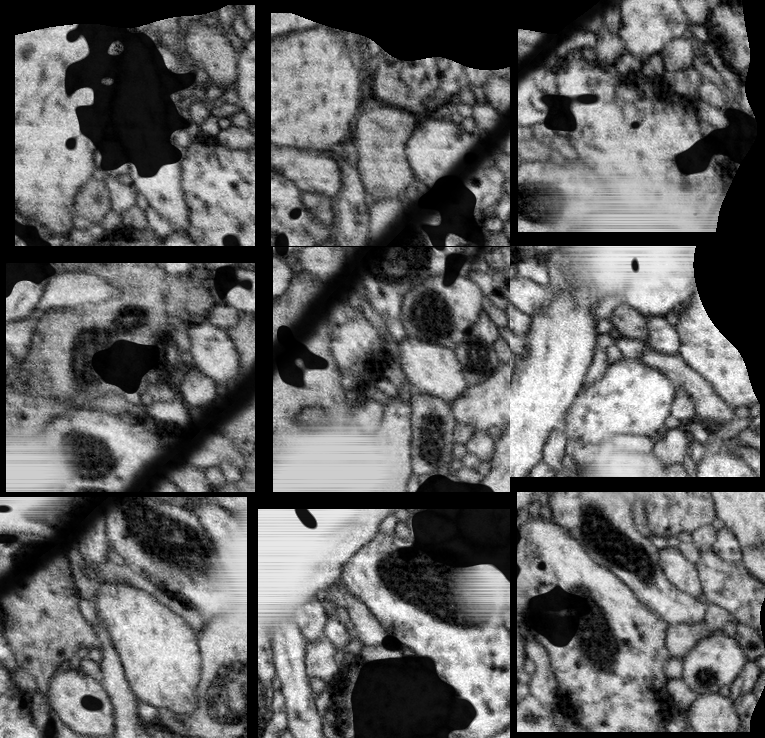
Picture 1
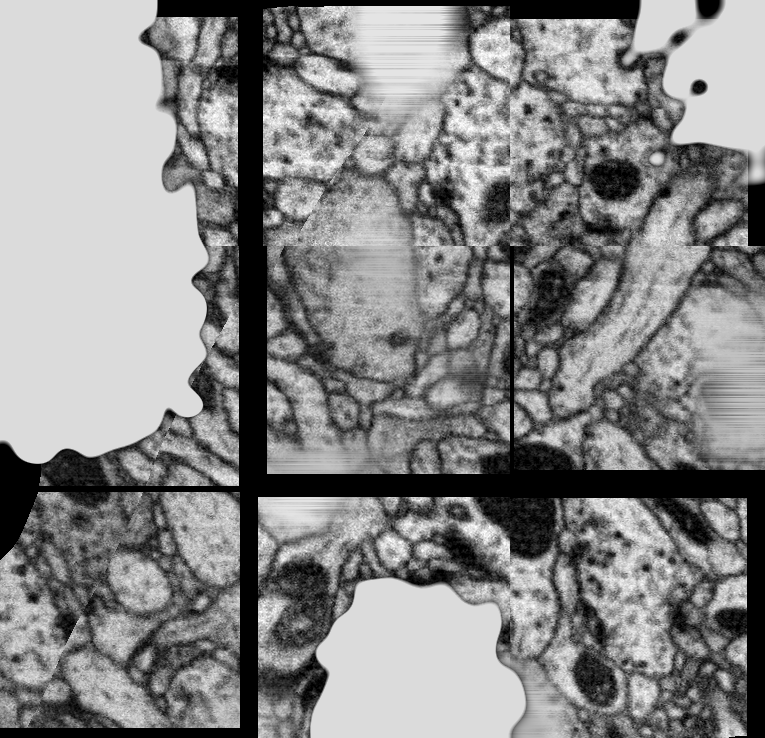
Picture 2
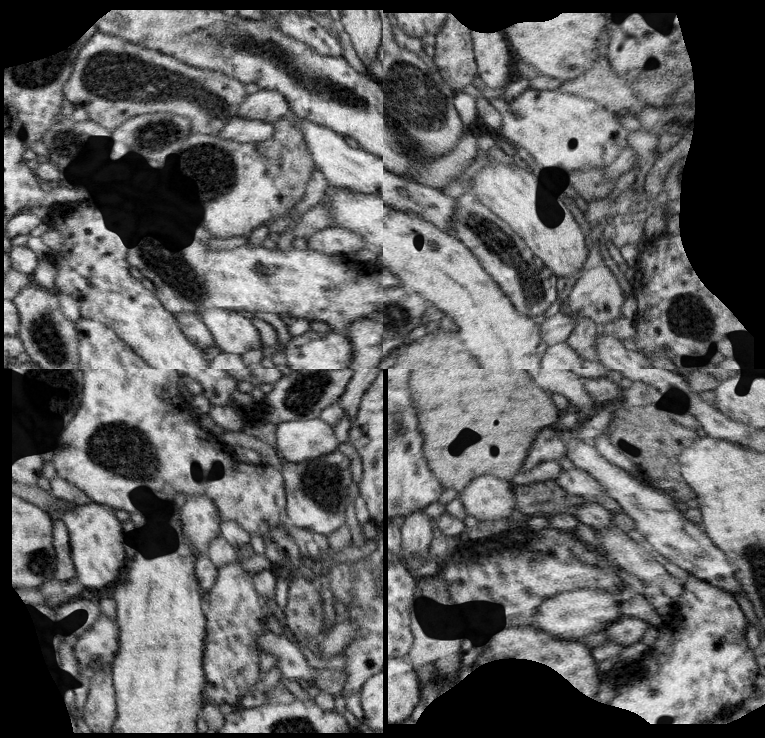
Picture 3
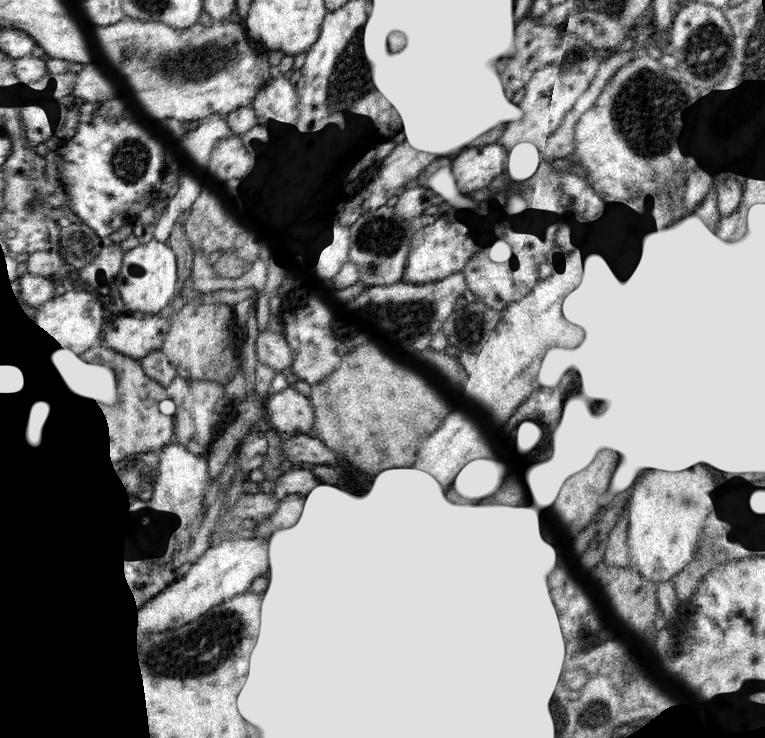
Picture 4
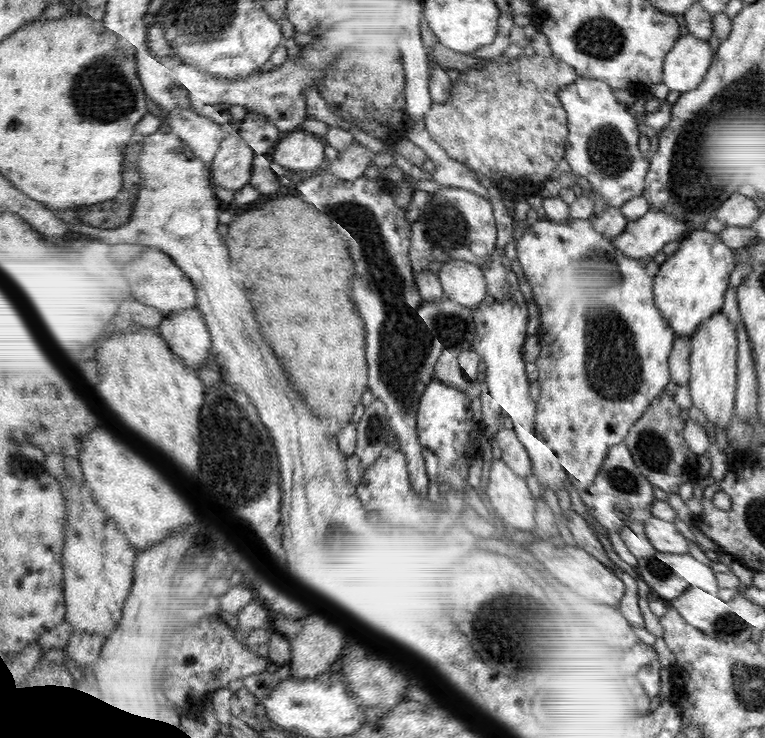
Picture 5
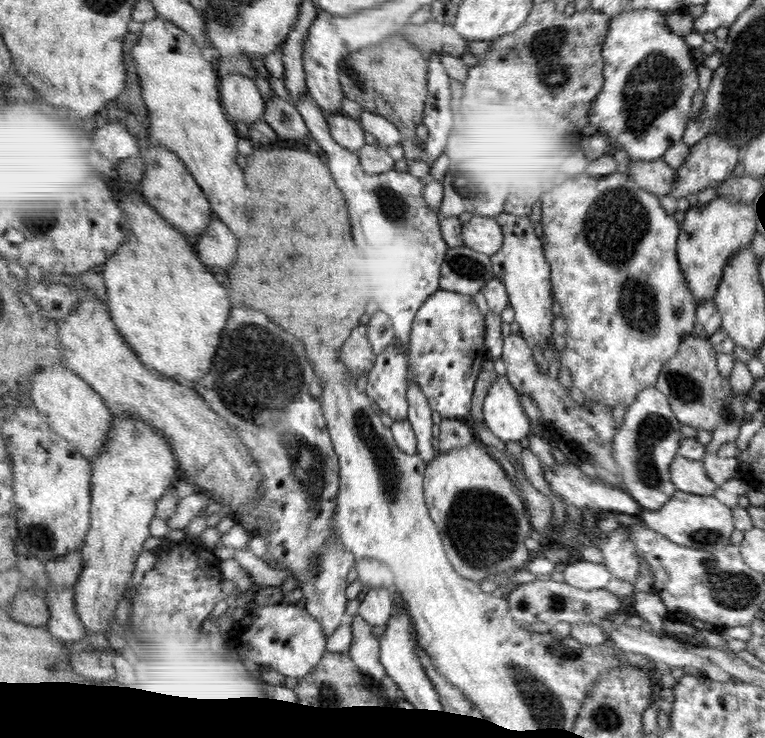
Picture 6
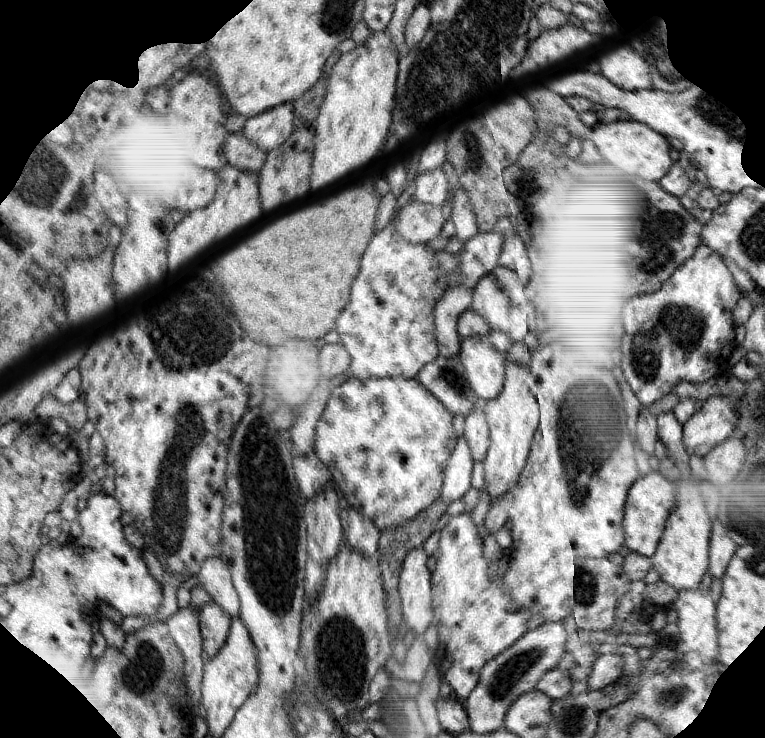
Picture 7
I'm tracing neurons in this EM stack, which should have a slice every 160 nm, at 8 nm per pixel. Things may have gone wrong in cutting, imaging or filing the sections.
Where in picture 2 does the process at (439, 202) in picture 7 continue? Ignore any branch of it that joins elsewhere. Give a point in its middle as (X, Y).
(303, 200)

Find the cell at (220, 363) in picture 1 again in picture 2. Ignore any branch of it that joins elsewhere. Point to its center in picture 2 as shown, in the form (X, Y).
(225, 245)

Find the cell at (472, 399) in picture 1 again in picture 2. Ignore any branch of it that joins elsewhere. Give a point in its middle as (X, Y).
(592, 296)

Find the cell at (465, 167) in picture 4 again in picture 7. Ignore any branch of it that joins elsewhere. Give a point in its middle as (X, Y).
(415, 585)

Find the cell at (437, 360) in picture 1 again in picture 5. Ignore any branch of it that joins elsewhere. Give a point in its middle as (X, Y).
(466, 284)

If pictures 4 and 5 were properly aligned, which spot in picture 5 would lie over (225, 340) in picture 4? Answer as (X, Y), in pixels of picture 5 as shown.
(385, 96)

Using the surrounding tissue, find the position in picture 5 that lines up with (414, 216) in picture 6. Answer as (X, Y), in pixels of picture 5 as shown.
(376, 246)

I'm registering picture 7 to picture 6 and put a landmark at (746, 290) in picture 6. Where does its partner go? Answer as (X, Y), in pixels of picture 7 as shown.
(689, 559)

